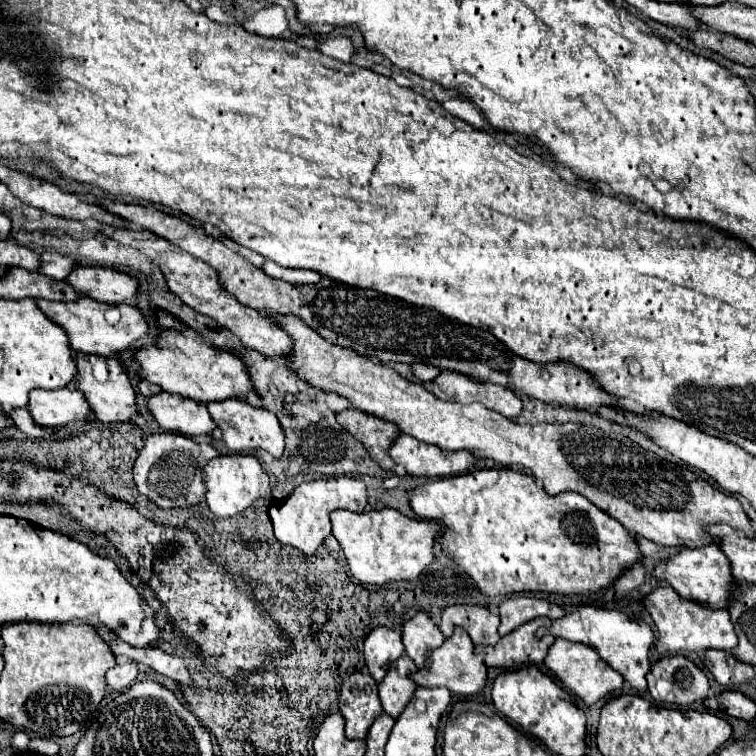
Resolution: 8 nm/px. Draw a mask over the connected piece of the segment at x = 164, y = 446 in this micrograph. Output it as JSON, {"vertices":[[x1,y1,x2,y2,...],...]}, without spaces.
{"vertices":[[155,433,147,439,145,447,133,467,133,479,139,493,147,495,159,507,189,507,205,499,203,465,217,457,217,449,209,443,195,443,191,437,179,433]]}

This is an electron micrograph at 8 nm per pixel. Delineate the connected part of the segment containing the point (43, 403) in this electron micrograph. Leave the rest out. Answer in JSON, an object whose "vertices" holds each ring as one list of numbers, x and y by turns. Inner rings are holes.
{"vertices":[[33,389,27,405,33,421,41,427,69,431,77,423,97,421,93,409,79,389]]}

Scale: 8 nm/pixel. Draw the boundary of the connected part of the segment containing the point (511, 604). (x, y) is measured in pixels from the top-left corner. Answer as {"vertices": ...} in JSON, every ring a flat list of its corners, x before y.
{"vertices":[[511,597,499,605,499,611,501,611,499,635,507,635,535,617,549,615,551,603,545,599,535,599,535,597]]}

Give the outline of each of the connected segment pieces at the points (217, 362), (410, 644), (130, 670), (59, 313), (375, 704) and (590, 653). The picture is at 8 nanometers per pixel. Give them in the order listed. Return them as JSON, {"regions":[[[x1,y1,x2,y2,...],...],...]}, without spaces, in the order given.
{"regions":[[[189,327,183,331,167,329,159,335,157,343,135,353,137,363,141,365,141,377,159,385,163,391,177,393,195,401,225,401,225,399,247,399,247,393,253,391,253,381,245,363,211,343,205,343,201,335]],[[421,611,403,625,405,653,415,661,415,665,419,669,425,663,427,655,433,649,441,647,443,641,445,641,445,637,439,631,439,627,425,613,421,613]],[[123,663,107,671,107,687,113,691,125,691,129,689,137,679,137,667,135,663]],[[83,297,81,301,71,301,71,303,39,299,37,305,49,319,53,319,57,325,65,329,71,341,71,349,81,353,95,353,95,355,109,357,129,349,135,341,147,337,147,331,149,331,149,323,145,315,135,305,129,305,129,303,101,305,101,301]],[[357,671,343,683,339,711,347,721,345,735,349,739,365,739,373,721,383,713,377,683,371,675]],[[555,639,555,643,549,647,547,657,545,657,545,667,551,673,555,673,559,677,559,681,567,689,571,689,575,695,579,695,587,705,593,705,595,701,609,695,611,691,621,689,623,681,625,681,615,669,611,669,605,661,601,661,599,653,593,647,565,641,565,639]]]}

